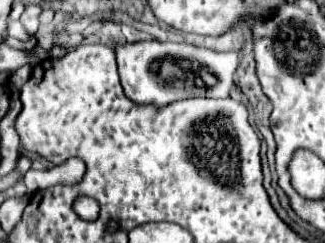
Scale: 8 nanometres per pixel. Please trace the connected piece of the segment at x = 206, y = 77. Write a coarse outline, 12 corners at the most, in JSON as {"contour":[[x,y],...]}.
{"contour":[[116,45],[124,93],[162,107],[228,97],[236,53]]}

